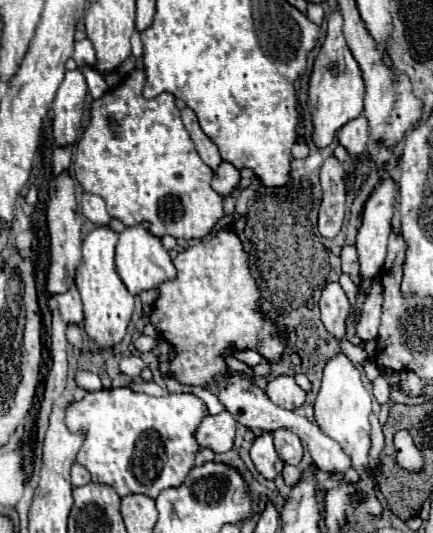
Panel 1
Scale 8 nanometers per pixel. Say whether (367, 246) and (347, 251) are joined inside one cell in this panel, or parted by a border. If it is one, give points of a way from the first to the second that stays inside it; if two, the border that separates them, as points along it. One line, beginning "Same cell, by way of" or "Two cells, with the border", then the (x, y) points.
Two cells, with the border (355, 245), (355, 247), (357, 248), (359, 258), (360, 278), (363, 280)

